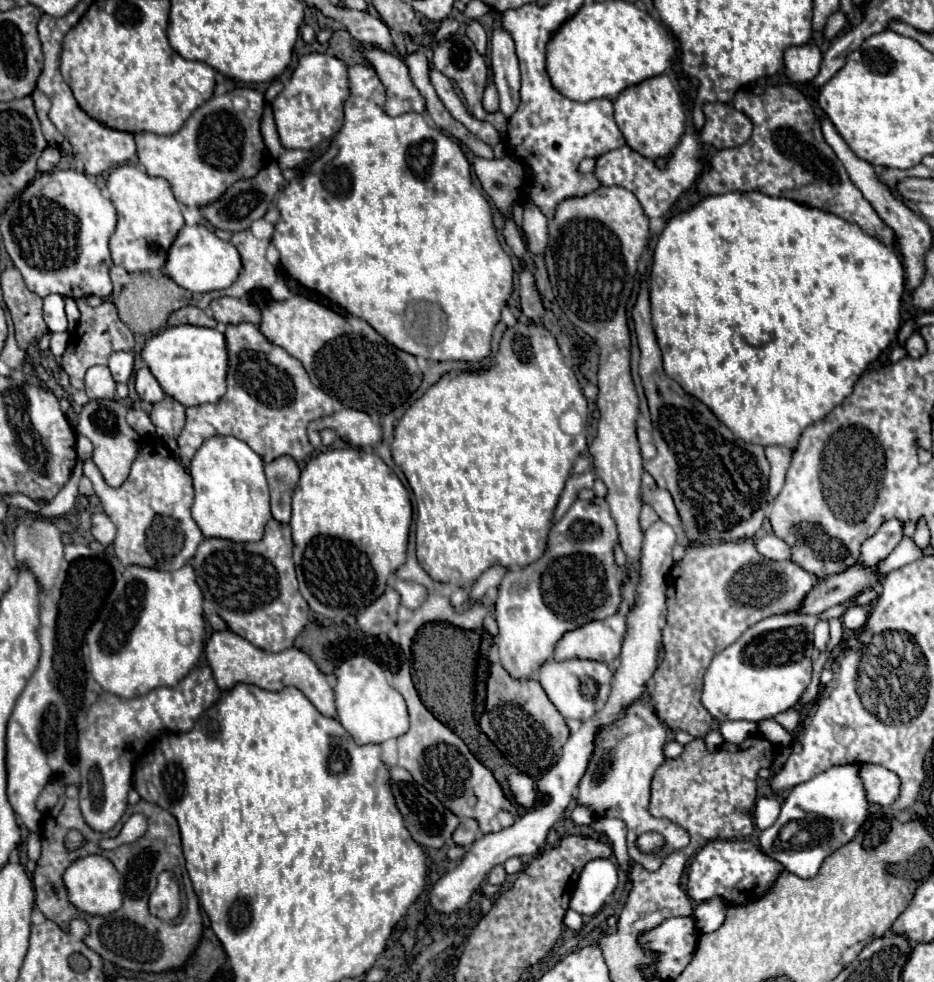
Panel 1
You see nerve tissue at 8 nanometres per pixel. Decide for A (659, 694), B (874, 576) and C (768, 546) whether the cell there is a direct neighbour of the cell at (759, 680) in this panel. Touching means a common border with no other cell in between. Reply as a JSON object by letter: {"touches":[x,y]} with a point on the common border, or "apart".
{"A":{"touches":[725,648]},"B":{"touches":[822,611]},"C":"apart"}

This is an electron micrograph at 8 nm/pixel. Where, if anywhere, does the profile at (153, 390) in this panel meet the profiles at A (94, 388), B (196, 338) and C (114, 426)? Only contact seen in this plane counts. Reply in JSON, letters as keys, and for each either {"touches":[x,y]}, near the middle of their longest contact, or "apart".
{"A":"apart","B":{"touches":[156,379]},"C":"apart"}

